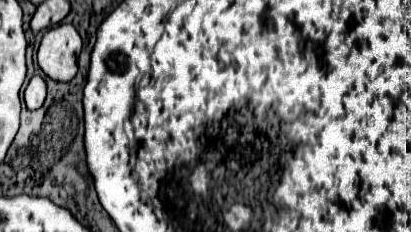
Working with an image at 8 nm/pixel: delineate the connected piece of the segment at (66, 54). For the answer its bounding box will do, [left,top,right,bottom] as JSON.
[37,24,81,82]

